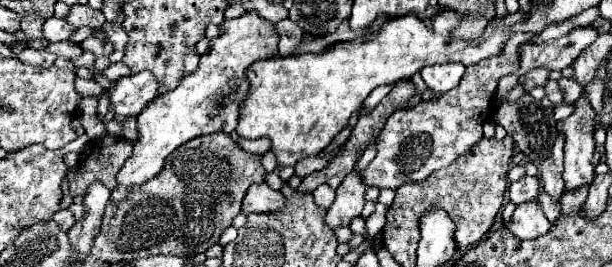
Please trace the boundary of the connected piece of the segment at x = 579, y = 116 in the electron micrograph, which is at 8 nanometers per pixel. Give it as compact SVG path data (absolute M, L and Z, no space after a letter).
M586 92L574 102L574 112L572 116L564 118L558 122L558 132L564 136L564 182L566 190L574 190L582 184L590 184L594 178L594 166L590 164L594 156L594 110L586 98Z

